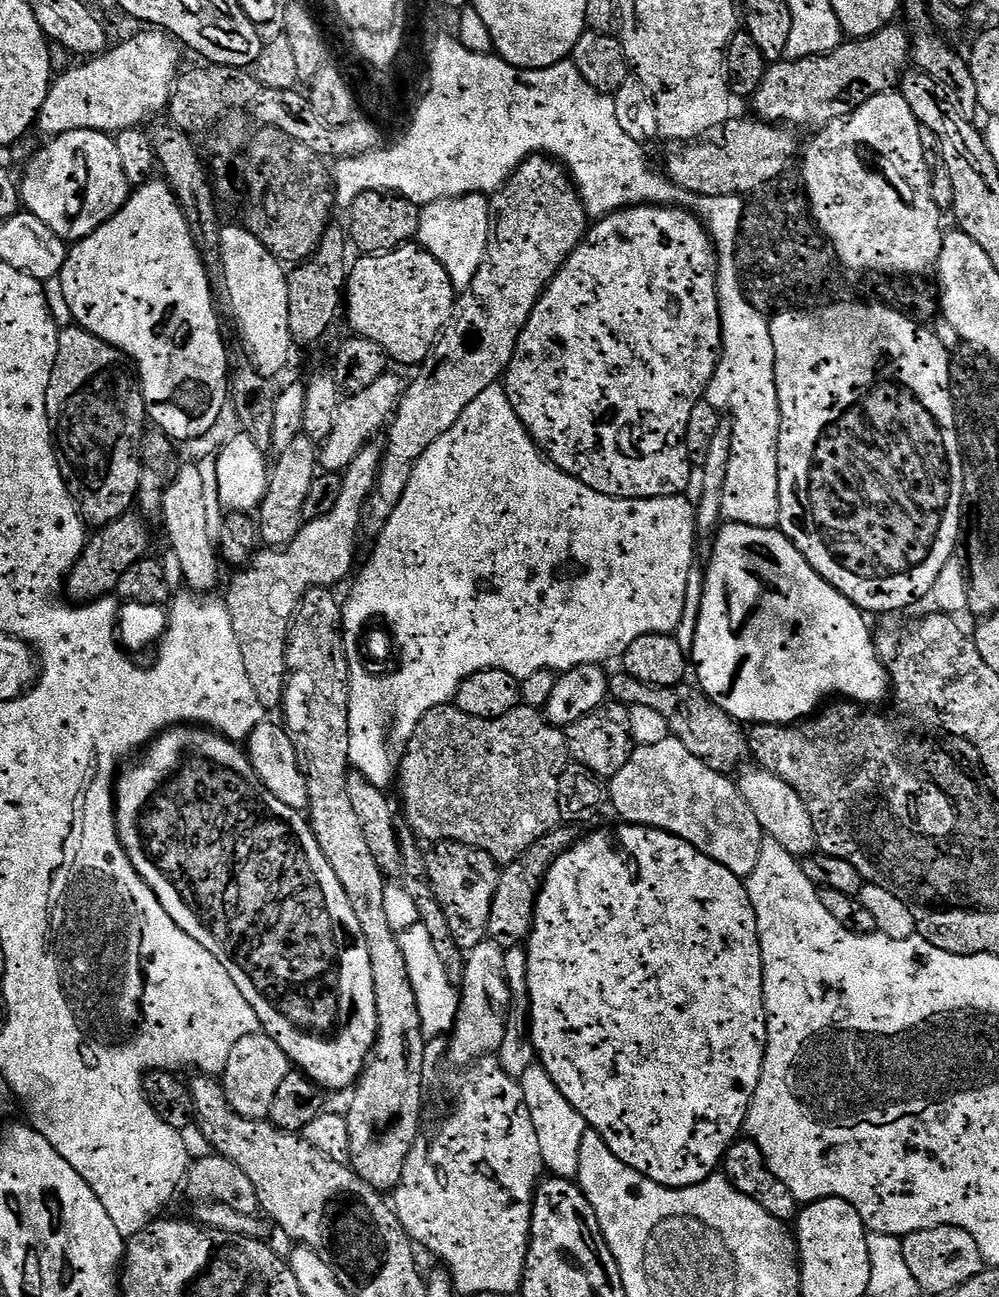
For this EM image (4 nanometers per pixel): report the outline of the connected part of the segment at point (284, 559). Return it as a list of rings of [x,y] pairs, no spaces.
[[[369,442],[369,444],[361,450],[354,462],[350,462],[350,466],[345,468],[341,475],[341,493],[337,496],[337,501],[334,502],[334,508],[330,510],[328,514],[323,514],[316,521],[310,521],[305,523],[301,528],[300,533],[294,538],[294,542],[290,542],[284,548],[273,548],[271,550],[257,551],[256,555],[252,557],[252,561],[249,564],[244,565],[235,573],[236,576],[228,584],[228,596],[226,595],[226,603],[228,605],[228,613],[230,614],[230,622],[234,626],[234,634],[238,638],[238,647],[242,649],[242,662],[246,662],[246,675],[250,678],[250,683],[254,685],[254,695],[258,697],[258,702],[262,702],[262,706],[265,710],[272,710],[272,708],[279,709],[284,702],[284,686],[288,678],[288,629],[292,627],[292,618],[295,616],[300,600],[310,590],[315,588],[332,588],[340,584],[344,579],[347,581],[349,577],[353,575],[354,567],[352,563],[356,560],[356,539],[360,536],[360,528],[362,532],[362,525],[366,520],[365,508],[368,503],[369,496],[372,495],[374,489],[376,489],[376,479],[380,473],[380,457],[382,455],[381,445],[376,442]]]

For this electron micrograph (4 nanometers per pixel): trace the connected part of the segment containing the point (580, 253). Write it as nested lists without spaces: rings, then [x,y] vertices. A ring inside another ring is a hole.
[[[638,204],[619,212],[609,212],[589,227],[583,242],[568,255],[568,261],[558,270],[534,306],[518,338],[508,370],[502,377],[502,387],[506,398],[510,398],[510,406],[514,406],[514,414],[518,414],[532,441],[555,468],[578,478],[578,482],[590,486],[590,490],[598,490],[598,494],[619,500],[649,500],[687,493],[688,483],[694,480],[694,462],[688,456],[684,441],[686,422],[690,422],[690,410],[705,399],[720,351],[716,265],[712,239],[708,237],[708,229],[701,217],[679,206]]]

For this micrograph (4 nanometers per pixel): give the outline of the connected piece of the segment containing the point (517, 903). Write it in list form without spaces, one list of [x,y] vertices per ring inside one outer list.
[[[558,826],[550,834],[538,838],[514,863],[501,871],[498,890],[494,890],[494,902],[490,906],[490,922],[487,939],[502,949],[518,948],[532,933],[532,919],[536,909],[536,899],[548,867],[557,860],[578,839],[578,832],[572,826]]]

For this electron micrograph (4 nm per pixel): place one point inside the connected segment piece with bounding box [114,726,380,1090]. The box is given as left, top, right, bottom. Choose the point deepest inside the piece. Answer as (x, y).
(241, 872)

